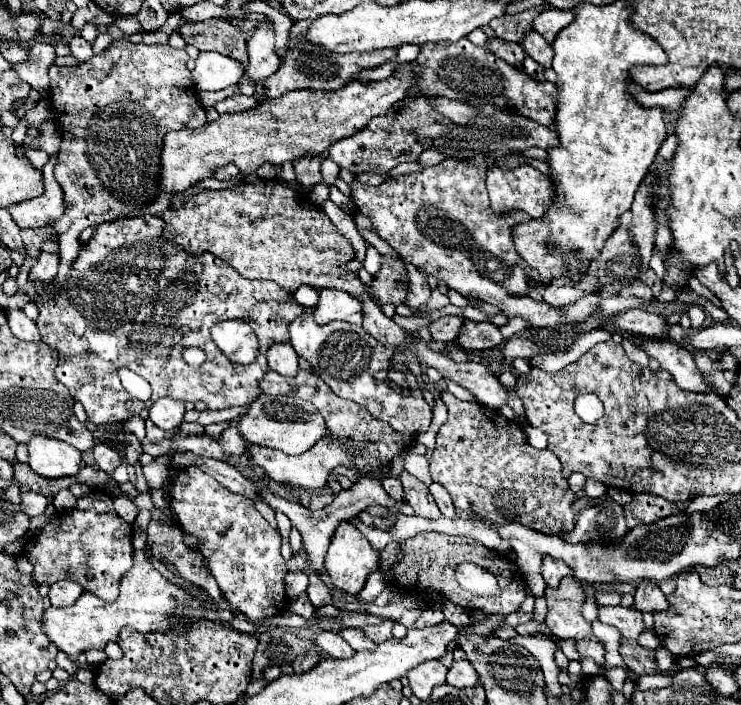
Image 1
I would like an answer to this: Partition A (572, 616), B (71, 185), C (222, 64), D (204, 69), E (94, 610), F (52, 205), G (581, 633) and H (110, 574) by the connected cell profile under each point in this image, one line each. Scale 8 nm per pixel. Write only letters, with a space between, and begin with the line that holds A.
A G
B
C D
E
F
H

